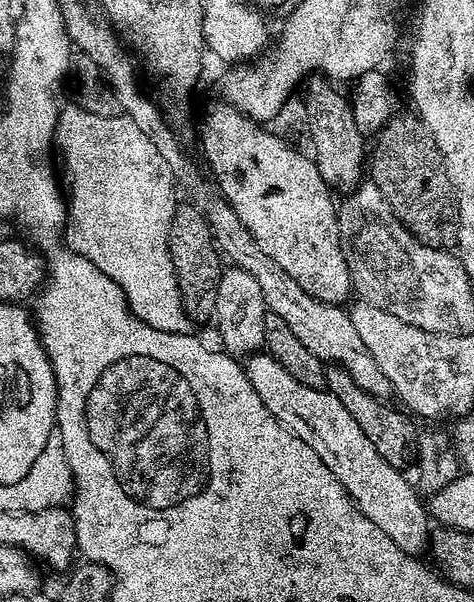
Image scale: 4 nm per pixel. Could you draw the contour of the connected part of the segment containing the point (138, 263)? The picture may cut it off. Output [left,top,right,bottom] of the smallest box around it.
[53,101,189,334]

